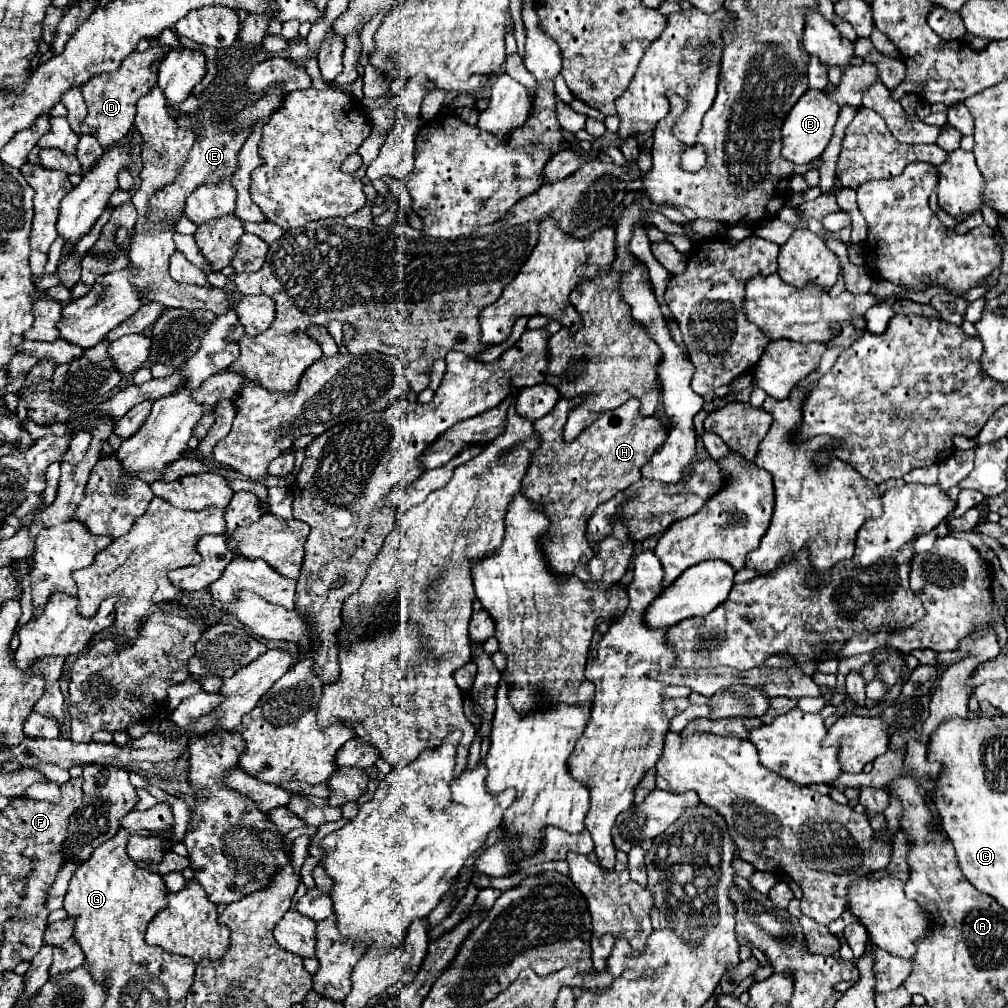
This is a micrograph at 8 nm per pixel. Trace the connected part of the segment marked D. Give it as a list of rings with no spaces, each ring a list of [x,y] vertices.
[[[151,47],[147,51],[133,51],[131,55],[123,59],[121,67],[115,73],[99,73],[97,77],[91,77],[81,87],[83,99],[89,109],[87,117],[83,119],[81,133],[95,135],[101,147],[109,147],[117,143],[119,139],[123,139],[133,125],[137,99],[149,93],[157,85],[157,69],[165,57],[167,57],[167,51],[161,47]]]

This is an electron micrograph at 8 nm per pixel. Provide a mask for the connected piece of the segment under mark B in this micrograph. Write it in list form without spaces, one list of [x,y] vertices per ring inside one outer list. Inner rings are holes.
[[[809,89],[801,99],[799,99],[799,105],[795,105],[795,109],[791,109],[791,113],[787,115],[787,121],[783,123],[783,157],[791,163],[811,163],[815,157],[819,157],[831,137],[833,137],[833,127],[837,123],[837,117],[839,117],[839,105],[829,99],[829,95],[825,91],[815,91],[815,89]]]

